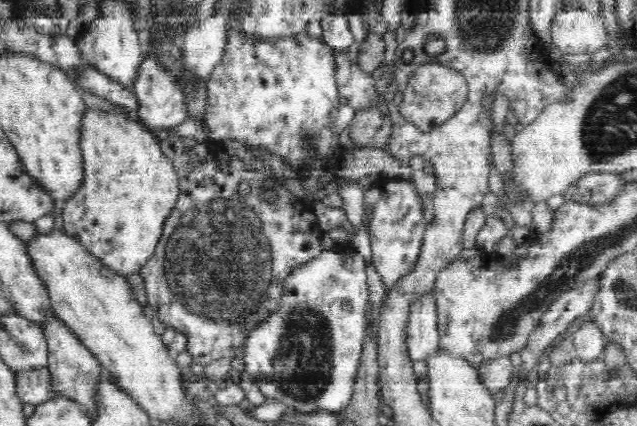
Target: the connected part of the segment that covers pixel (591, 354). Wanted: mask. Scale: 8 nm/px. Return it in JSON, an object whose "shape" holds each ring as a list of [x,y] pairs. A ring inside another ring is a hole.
{"shape":[[[585,322],[579,329],[571,334],[573,346],[575,346],[575,357],[581,358],[585,363],[601,359],[607,341],[601,328],[595,322]]]}

